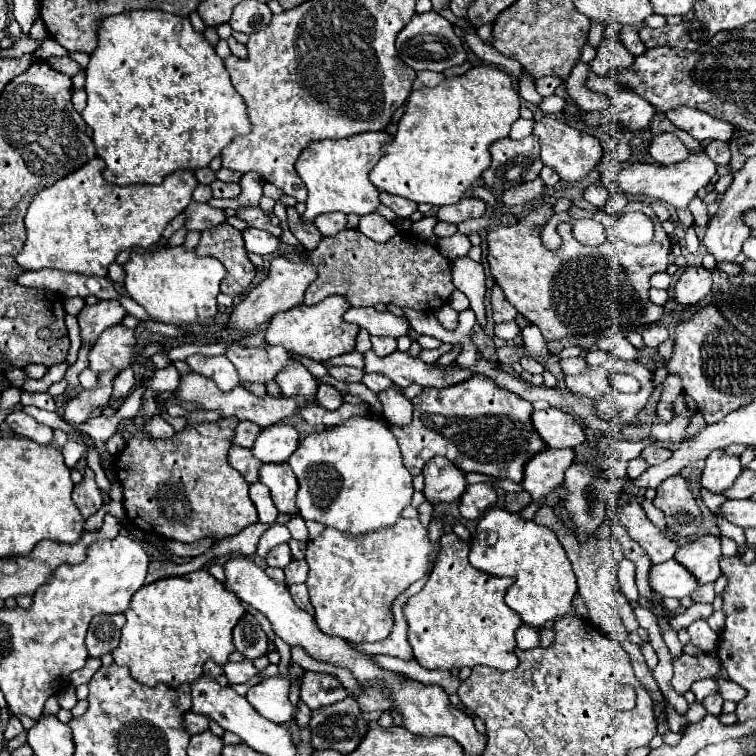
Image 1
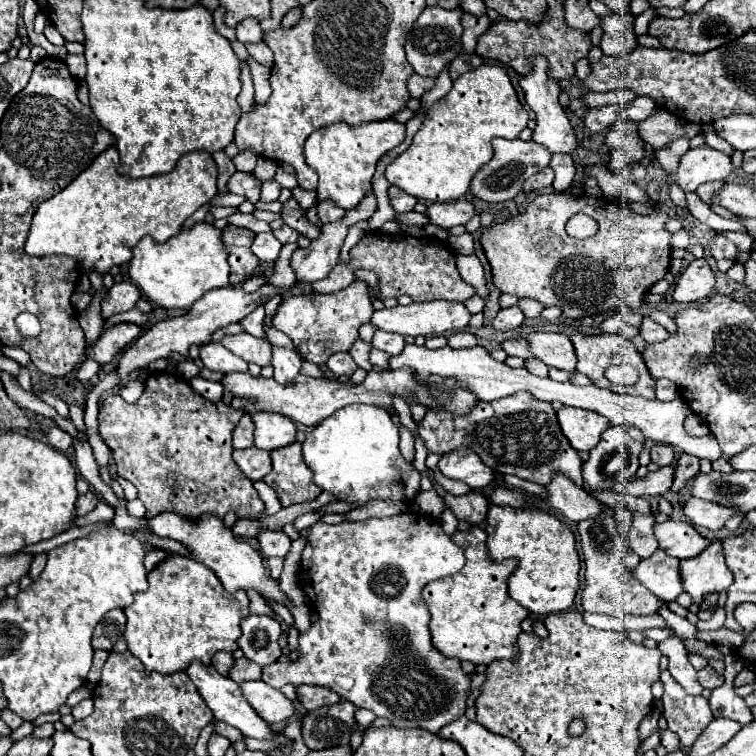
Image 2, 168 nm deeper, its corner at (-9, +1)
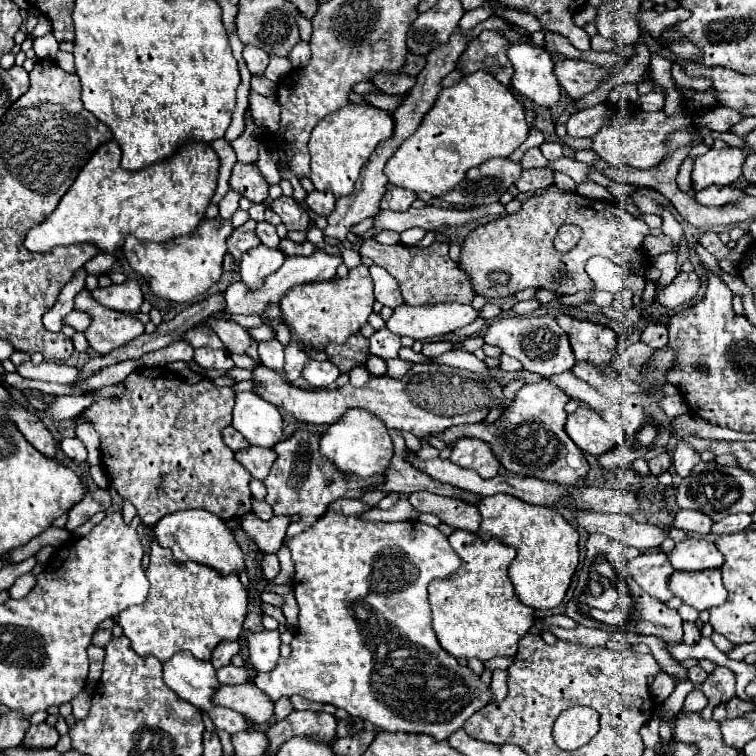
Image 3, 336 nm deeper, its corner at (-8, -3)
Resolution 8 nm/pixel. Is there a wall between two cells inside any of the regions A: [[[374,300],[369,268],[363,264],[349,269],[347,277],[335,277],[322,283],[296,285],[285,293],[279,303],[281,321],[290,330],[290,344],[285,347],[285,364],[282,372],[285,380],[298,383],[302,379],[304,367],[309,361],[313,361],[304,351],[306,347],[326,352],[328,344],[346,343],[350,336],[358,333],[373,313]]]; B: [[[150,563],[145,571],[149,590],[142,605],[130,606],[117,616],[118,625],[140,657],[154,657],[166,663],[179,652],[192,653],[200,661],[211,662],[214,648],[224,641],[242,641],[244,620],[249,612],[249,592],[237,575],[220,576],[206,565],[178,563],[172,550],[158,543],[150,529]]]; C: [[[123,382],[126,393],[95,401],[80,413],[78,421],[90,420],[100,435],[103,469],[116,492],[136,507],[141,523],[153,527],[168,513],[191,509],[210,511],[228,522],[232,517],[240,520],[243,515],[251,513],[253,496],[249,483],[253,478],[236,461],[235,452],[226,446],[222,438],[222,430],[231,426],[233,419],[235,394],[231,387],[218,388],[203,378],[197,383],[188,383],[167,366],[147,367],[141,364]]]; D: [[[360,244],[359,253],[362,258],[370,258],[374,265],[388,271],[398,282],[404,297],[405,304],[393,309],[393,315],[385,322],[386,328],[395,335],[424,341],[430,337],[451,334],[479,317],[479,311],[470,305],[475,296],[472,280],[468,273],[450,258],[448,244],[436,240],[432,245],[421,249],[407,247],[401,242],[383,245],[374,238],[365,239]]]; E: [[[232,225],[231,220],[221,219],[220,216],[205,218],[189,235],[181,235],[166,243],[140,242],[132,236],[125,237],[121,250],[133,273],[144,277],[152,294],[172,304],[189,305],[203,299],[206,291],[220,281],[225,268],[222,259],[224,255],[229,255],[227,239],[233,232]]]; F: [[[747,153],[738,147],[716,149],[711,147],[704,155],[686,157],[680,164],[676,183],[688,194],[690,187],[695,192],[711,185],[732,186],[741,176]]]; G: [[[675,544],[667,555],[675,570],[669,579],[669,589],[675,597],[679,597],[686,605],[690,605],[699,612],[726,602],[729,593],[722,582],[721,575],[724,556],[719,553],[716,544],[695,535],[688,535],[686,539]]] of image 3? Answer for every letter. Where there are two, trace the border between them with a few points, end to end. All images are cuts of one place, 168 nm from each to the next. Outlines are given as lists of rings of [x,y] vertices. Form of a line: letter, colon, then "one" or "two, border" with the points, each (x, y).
A: one
B: one
C: one
D: two, border (405, 304), (419, 305), (449, 301), (469, 304)
E: one
F: two, border (693, 158), (690, 171), (692, 186)
G: two, border (720, 568), (704, 568), (698, 571), (675, 571)

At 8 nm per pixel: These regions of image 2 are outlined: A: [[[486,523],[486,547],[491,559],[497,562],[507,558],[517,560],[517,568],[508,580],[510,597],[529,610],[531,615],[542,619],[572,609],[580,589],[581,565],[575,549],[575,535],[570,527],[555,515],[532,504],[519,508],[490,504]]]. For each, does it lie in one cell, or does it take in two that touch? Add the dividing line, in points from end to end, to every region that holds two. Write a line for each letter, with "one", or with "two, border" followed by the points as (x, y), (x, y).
A: one

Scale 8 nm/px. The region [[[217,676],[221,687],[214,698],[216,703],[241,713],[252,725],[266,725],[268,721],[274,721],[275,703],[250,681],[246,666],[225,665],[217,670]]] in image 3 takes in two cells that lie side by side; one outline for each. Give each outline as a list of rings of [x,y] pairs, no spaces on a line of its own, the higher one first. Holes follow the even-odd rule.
[[[225,665],[225,667],[217,670],[217,676],[221,685],[241,685],[250,681],[249,669],[246,666]]]
[[[253,681],[241,685],[221,685],[215,702],[241,713],[252,725],[274,721],[275,703]]]

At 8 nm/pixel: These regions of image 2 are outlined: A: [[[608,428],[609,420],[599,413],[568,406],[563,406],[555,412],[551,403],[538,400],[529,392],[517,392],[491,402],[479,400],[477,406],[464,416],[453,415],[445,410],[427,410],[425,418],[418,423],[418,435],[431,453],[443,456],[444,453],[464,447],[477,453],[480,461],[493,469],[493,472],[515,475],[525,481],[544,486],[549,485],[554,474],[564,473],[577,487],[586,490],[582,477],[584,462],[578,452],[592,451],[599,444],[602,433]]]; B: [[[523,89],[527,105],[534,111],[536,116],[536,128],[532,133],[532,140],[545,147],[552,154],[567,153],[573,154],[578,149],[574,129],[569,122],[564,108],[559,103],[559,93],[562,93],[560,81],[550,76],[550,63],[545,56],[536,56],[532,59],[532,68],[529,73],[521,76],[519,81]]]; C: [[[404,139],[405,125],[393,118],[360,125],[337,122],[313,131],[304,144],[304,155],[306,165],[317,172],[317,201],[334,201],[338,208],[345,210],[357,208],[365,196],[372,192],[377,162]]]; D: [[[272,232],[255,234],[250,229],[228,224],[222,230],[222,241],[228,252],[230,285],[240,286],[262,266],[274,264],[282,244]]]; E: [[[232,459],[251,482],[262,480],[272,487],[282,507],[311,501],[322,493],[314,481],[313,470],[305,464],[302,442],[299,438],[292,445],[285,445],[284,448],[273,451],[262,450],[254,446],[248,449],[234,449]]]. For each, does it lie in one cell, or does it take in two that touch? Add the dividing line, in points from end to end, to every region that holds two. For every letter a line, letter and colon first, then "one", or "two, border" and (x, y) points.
A: two, border (556, 412), (562, 434), (577, 452)
B: one
C: one
D: two, border (256, 234), (253, 237), (250, 250), (262, 265)
E: two, border (270, 451), (271, 468), (262, 479)

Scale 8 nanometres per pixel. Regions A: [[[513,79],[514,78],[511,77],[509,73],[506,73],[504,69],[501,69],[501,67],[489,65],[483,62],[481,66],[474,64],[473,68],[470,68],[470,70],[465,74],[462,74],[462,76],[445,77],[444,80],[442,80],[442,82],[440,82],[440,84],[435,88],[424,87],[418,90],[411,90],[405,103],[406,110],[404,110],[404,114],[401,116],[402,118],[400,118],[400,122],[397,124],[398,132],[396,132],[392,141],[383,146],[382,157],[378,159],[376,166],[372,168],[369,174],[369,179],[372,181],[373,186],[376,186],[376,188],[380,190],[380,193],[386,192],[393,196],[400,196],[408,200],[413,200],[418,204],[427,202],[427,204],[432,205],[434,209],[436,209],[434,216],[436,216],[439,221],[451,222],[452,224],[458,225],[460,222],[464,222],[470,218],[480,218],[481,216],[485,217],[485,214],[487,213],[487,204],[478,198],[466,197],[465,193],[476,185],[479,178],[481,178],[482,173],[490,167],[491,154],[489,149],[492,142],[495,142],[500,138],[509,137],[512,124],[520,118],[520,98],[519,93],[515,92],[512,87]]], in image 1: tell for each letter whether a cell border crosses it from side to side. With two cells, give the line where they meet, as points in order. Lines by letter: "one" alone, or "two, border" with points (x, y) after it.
A: two, border (465, 196), (454, 203), (442, 205), (436, 209)

